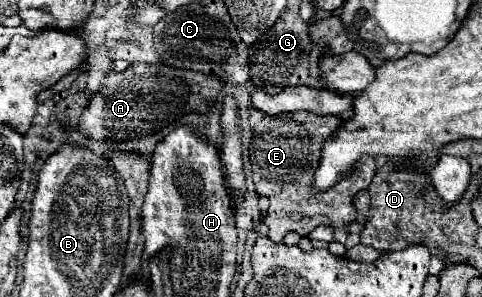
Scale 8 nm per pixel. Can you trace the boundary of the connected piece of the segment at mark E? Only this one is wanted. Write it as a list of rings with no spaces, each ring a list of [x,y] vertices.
[[[281,113],[281,117],[265,115],[253,125],[253,137],[249,145],[249,159],[253,167],[251,173],[257,193],[269,197],[271,201],[265,223],[269,227],[269,239],[273,243],[281,243],[289,231],[297,231],[305,237],[319,225],[329,225],[339,233],[335,241],[345,243],[349,235],[347,227],[359,219],[359,213],[353,207],[353,195],[369,187],[375,175],[375,161],[361,161],[361,169],[357,169],[353,177],[343,177],[329,193],[315,195],[309,193],[307,187],[309,181],[313,181],[313,173],[319,165],[321,145],[325,143],[325,137],[331,135],[339,125],[339,117],[321,117],[313,113]]]

